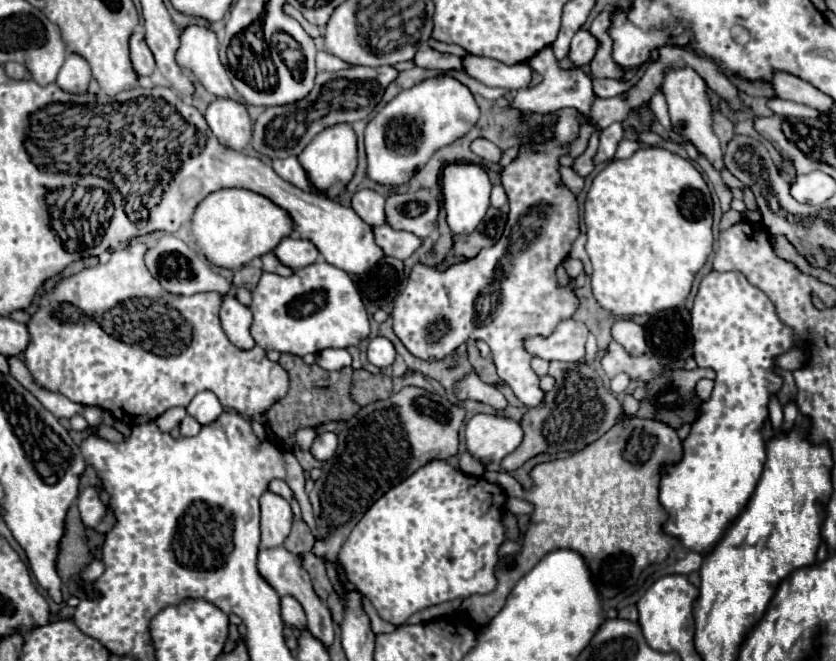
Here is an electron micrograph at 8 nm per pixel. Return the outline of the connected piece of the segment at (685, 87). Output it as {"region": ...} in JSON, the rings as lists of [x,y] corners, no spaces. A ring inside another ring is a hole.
{"region":[[[681,68],[681,70],[671,70],[663,82],[663,94],[667,98],[669,104],[669,116],[671,116],[671,124],[673,130],[677,134],[681,134],[683,138],[687,138],[699,154],[703,154],[715,170],[725,170],[723,164],[723,152],[721,152],[721,144],[719,138],[713,132],[713,122],[711,122],[711,100],[709,100],[709,90],[705,86],[705,82],[701,80],[701,76],[697,72],[693,72],[691,68]]]}

